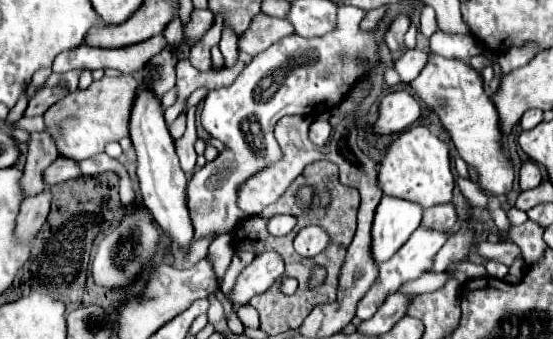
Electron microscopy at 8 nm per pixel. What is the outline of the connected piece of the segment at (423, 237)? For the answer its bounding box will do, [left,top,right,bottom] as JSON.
[357,229,449,319]

